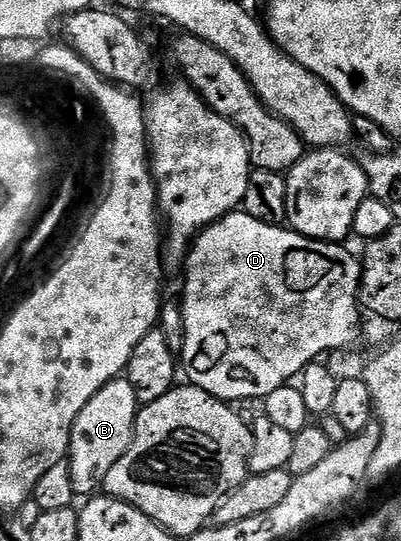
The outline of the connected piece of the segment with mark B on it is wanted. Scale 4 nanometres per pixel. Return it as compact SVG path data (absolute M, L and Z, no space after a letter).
M125 378L111 380L89 402L85 402L85 410L77 414L77 422L71 431L71 447L69 463L73 490L76 497L87 498L100 491L103 479L117 466L121 454L129 450L135 439L135 419L140 410L139 399L135 387Z

